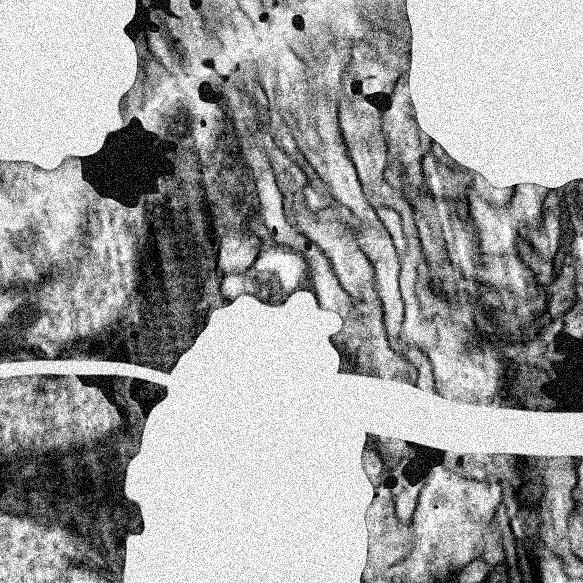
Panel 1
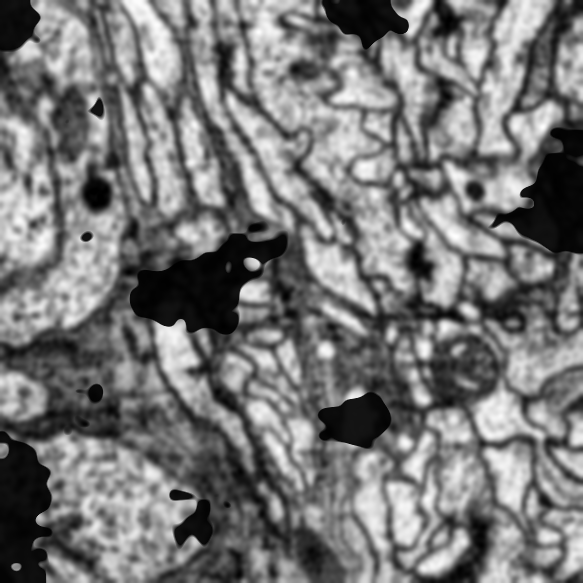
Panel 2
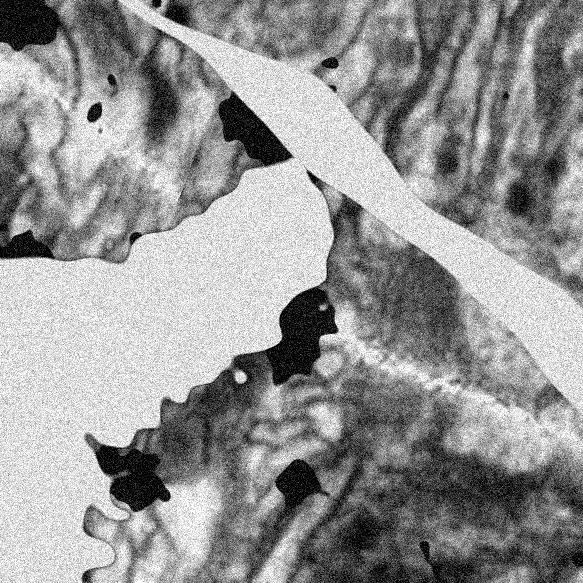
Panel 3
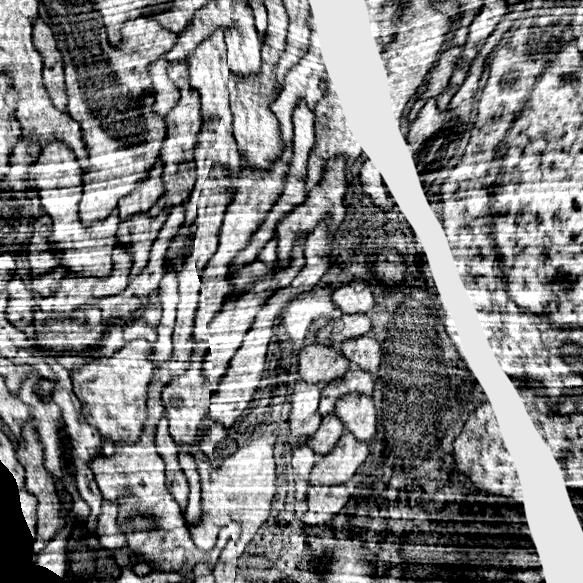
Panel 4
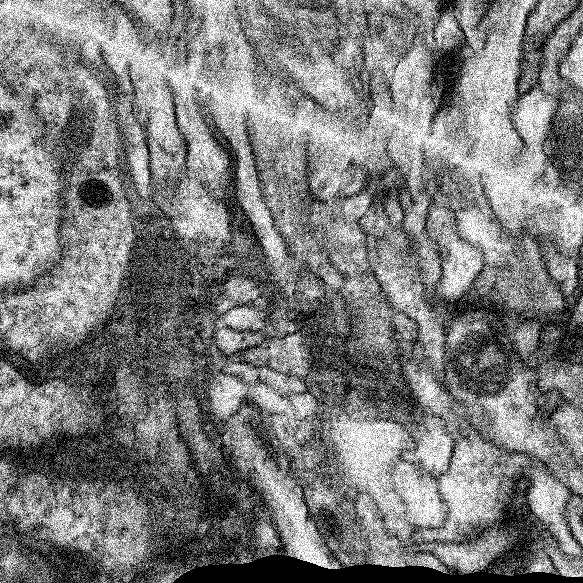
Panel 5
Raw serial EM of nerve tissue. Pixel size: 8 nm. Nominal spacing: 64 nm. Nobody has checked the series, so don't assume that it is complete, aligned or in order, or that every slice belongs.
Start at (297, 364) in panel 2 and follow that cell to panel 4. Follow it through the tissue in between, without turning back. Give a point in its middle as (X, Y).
(304, 421)

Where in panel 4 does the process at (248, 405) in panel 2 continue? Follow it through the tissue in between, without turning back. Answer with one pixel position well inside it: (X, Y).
(346, 458)

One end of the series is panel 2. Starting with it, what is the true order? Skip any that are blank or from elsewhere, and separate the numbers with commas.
2, 5, 3, 1, 4

